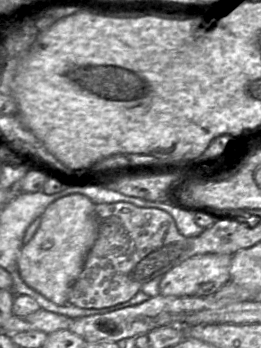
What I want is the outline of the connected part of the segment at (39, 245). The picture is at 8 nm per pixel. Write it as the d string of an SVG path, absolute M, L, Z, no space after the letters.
M73 194L52 203L41 216L41 224L33 238L23 245L18 258L21 279L33 290L63 306L68 302L68 290L80 276L85 259L97 239L95 204L82 194Z

